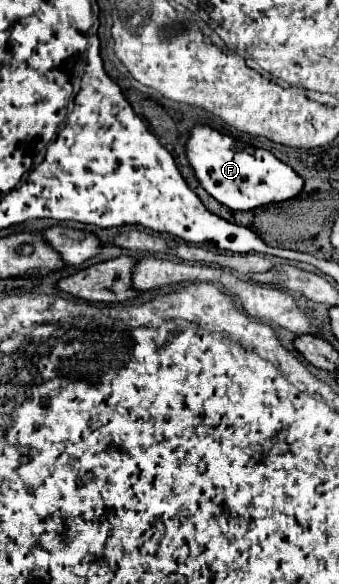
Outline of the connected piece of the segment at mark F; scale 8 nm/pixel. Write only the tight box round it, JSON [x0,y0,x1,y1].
[187,125,303,211]

